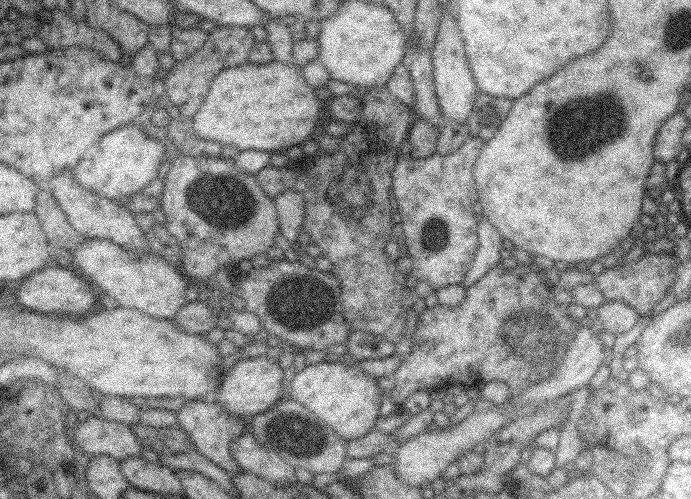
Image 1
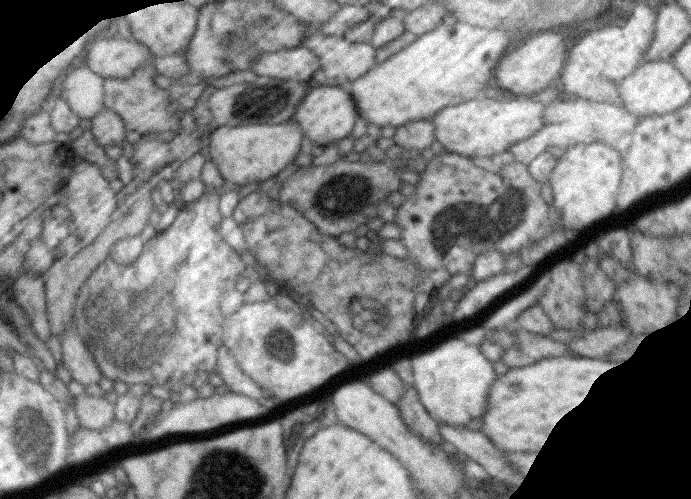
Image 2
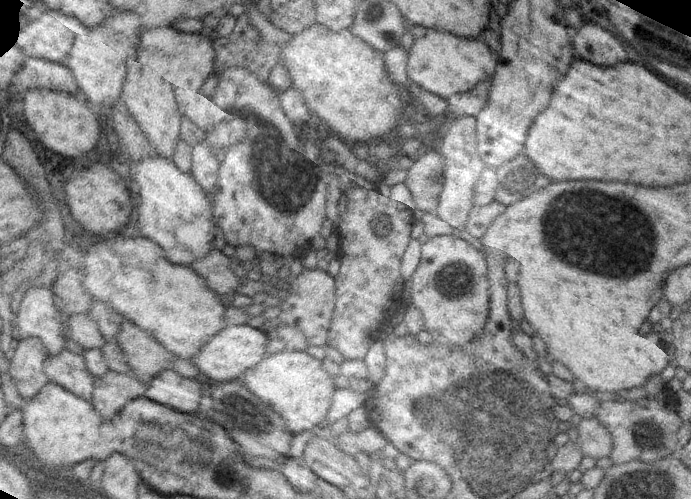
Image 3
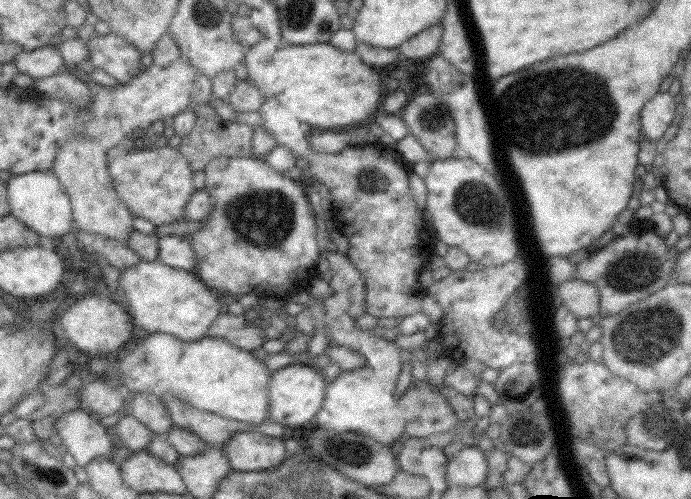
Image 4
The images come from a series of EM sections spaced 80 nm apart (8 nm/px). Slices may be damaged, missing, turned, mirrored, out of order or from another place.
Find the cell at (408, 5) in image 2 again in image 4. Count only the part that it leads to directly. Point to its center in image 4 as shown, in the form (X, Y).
(85, 439)

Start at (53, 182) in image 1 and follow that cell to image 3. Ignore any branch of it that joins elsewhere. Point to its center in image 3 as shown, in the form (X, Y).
(147, 91)

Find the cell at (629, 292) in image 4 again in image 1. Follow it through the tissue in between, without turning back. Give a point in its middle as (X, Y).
(641, 284)

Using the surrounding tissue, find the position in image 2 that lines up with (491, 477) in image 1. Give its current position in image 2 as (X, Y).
(90, 176)

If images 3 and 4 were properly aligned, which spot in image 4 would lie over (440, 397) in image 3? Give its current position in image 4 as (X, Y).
(507, 304)

